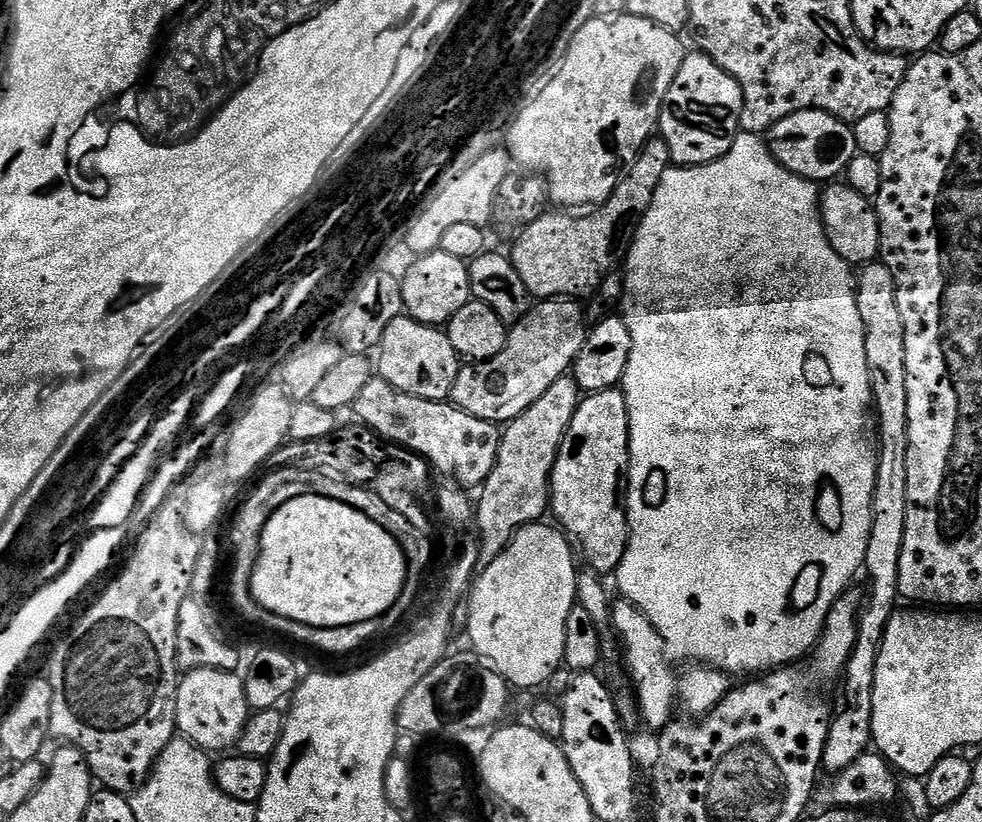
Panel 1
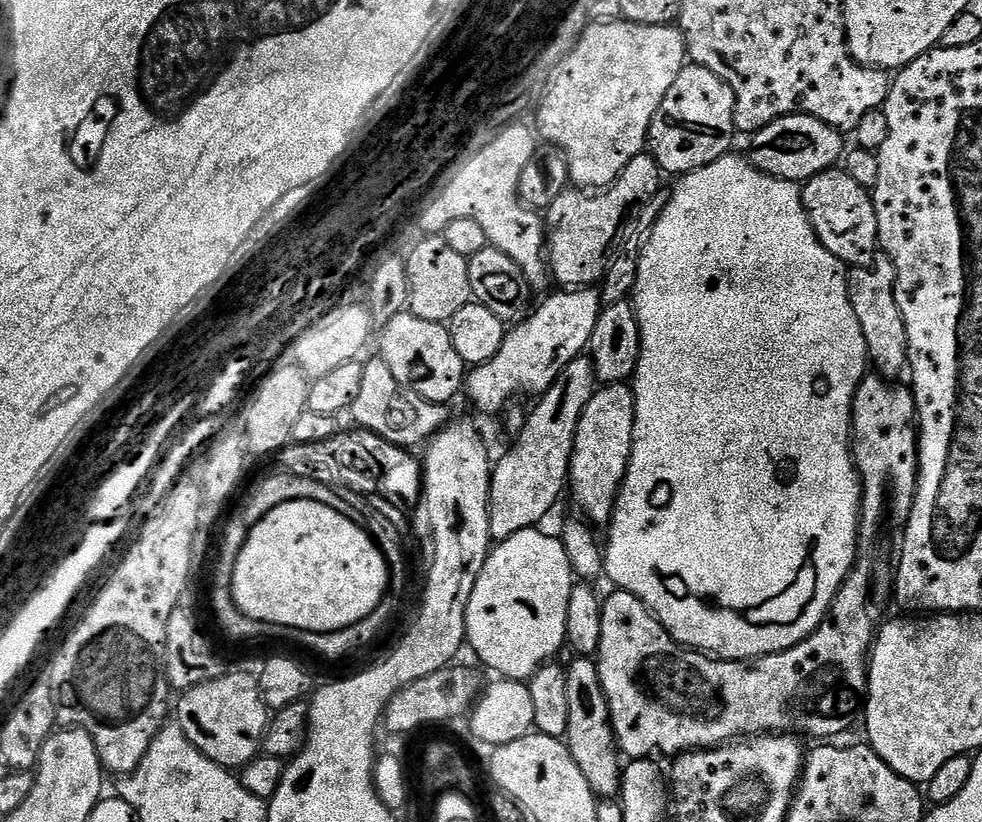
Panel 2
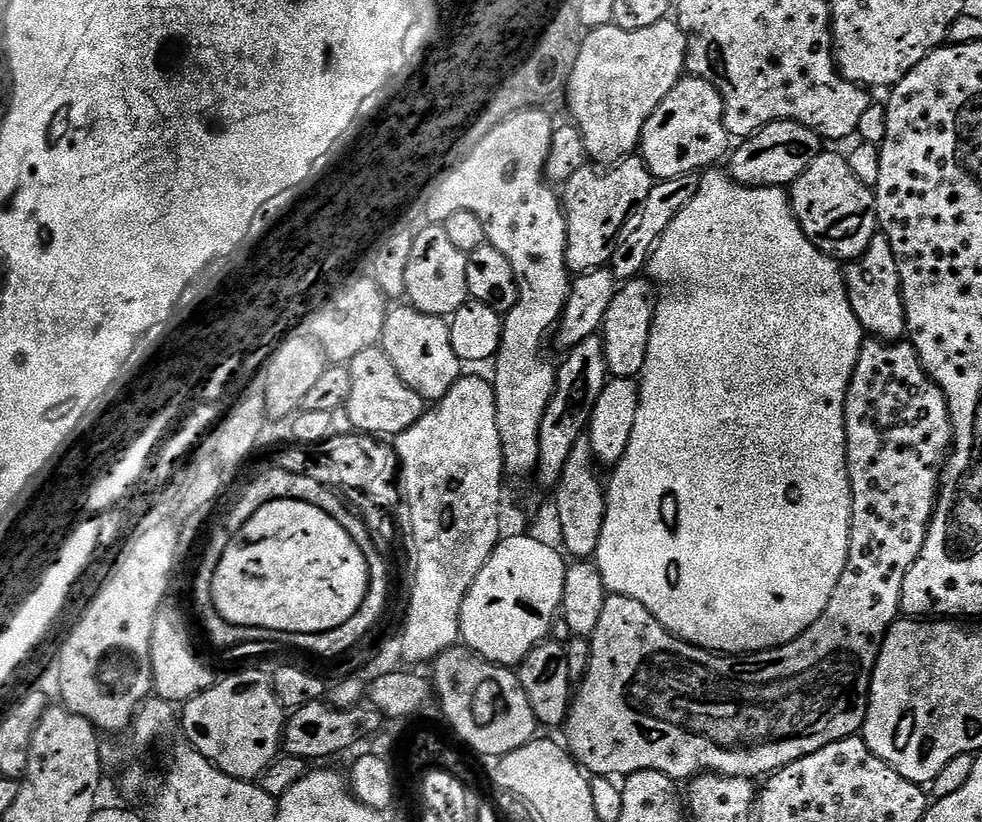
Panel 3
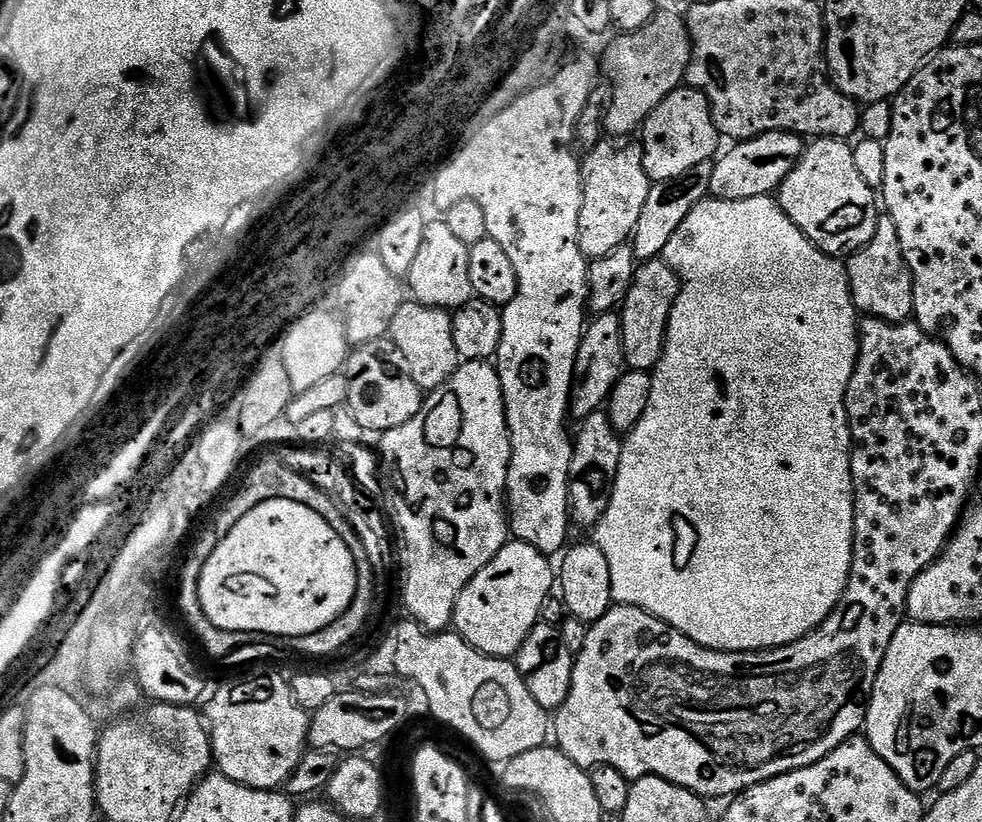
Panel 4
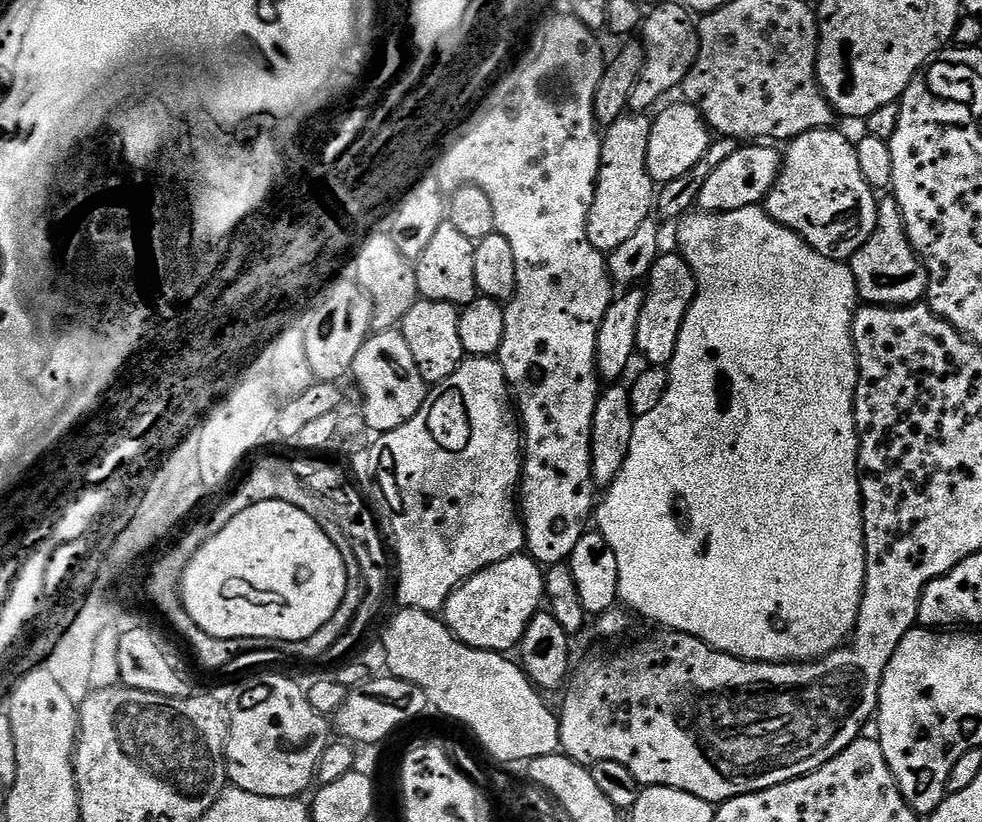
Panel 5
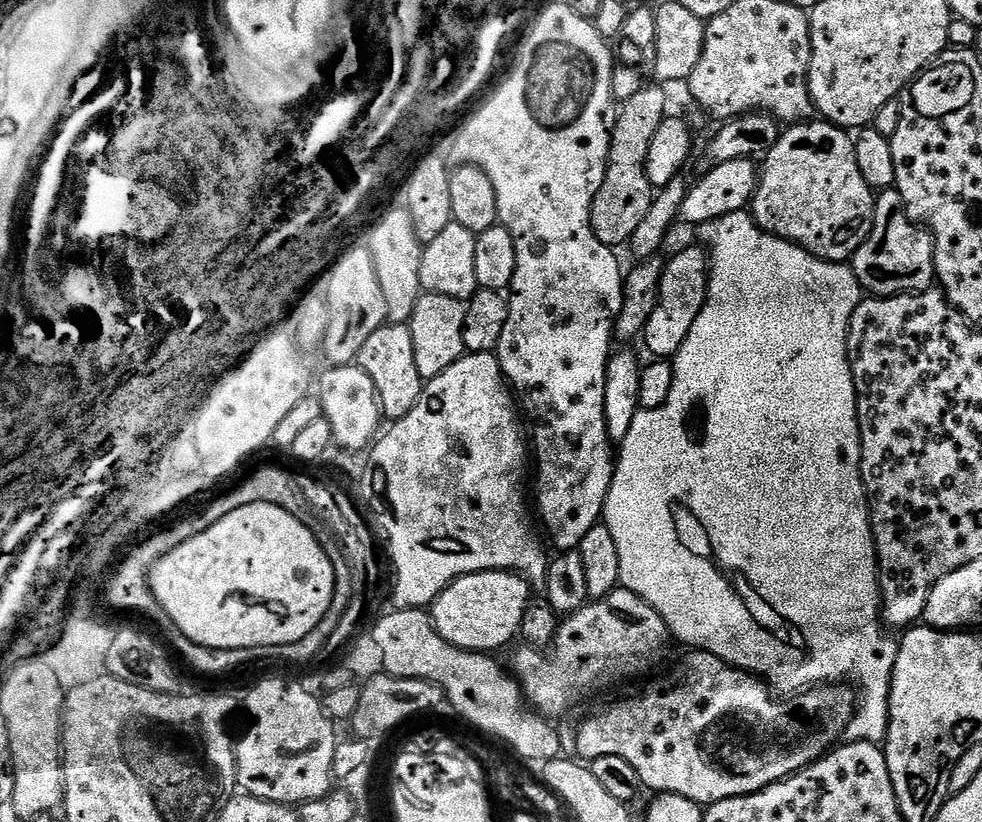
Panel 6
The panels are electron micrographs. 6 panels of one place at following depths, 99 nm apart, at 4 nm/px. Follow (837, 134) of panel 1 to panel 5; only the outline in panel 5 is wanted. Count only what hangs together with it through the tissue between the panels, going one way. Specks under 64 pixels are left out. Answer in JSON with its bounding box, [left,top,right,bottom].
[696,142,782,212]

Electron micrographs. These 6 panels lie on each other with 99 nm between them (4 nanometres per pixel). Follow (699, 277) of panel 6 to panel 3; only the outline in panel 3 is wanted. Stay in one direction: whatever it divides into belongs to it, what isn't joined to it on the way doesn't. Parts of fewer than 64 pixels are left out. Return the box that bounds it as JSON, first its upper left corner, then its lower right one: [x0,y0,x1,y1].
[602,279,656,380]

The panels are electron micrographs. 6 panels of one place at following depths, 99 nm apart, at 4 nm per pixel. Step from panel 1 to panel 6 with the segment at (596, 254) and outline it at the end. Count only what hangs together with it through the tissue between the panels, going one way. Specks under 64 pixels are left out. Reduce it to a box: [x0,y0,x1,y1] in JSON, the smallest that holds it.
[592,86,669,250]

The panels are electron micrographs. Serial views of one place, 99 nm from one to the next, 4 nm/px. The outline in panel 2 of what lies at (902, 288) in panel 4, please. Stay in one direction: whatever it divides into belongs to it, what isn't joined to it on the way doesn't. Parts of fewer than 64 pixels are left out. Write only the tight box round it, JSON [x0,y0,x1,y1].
[847,254,908,381]

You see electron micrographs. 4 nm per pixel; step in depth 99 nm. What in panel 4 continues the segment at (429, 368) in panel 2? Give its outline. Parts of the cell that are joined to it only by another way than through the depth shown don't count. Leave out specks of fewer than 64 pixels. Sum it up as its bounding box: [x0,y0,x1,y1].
[390,302,462,390]

